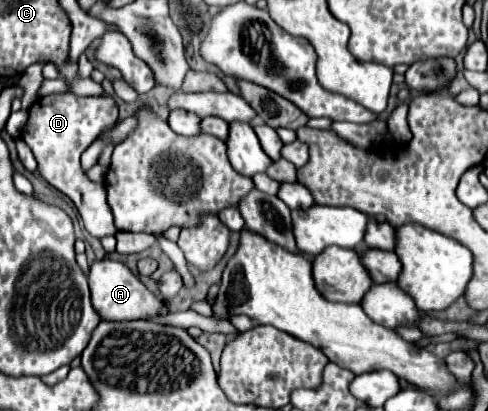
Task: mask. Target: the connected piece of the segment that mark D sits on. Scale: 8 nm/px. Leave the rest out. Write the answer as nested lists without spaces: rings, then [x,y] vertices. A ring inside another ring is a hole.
[[[51,94],[37,98],[35,104],[29,108],[29,120],[23,130],[23,140],[31,148],[33,156],[39,162],[39,174],[57,190],[73,200],[77,206],[85,230],[95,236],[115,236],[117,228],[113,224],[113,214],[107,204],[107,194],[103,184],[91,182],[79,164],[79,156],[83,150],[107,128],[115,126],[117,122],[117,104],[111,96],[99,98],[81,98],[75,94]]]

